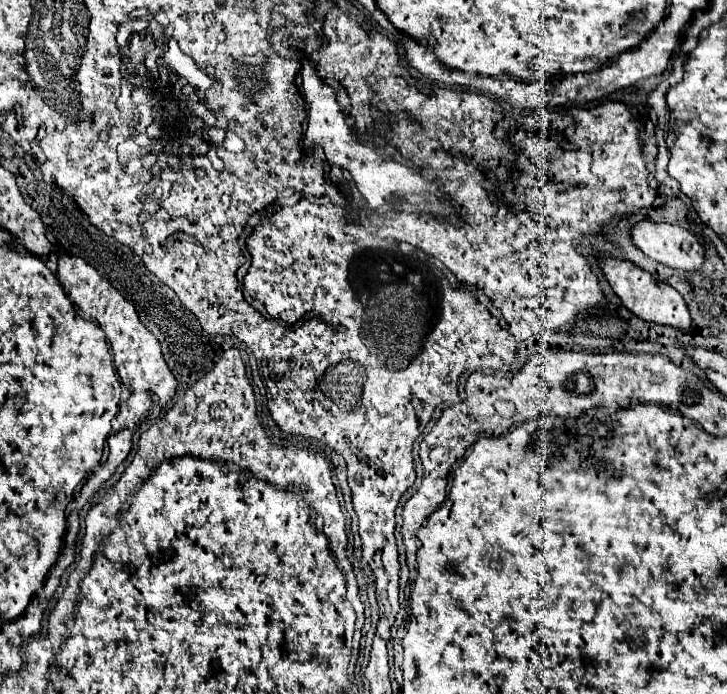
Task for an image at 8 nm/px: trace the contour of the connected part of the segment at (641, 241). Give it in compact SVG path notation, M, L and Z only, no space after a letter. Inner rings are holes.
M645 219L635 223L629 235L637 249L663 265L683 271L697 271L703 265L703 247L687 229L679 225L653 223Z

